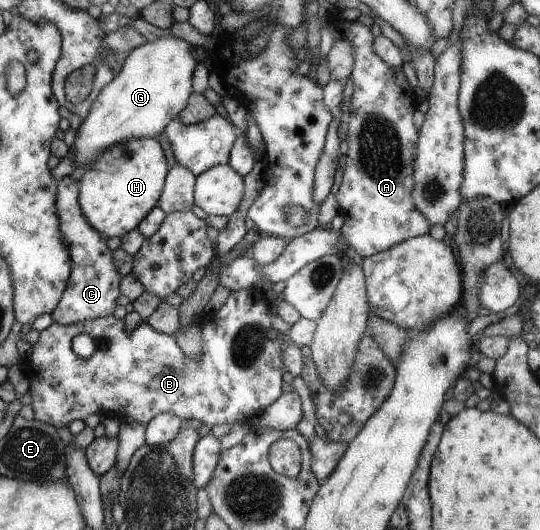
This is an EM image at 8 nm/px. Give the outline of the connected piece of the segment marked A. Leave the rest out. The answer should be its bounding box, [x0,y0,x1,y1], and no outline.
[330,16,428,260]

